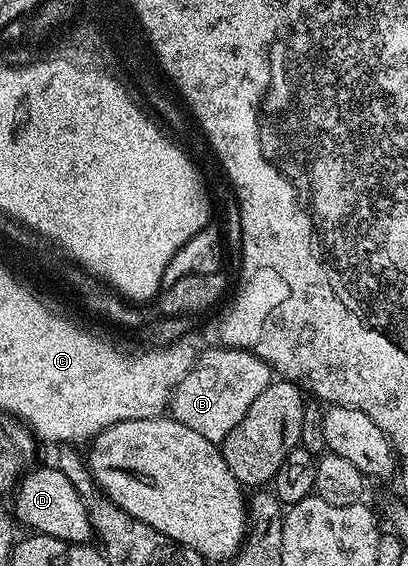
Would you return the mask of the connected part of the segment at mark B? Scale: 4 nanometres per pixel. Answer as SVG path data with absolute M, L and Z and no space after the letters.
M217 349L197 355L194 367L171 394L168 410L180 424L192 428L192 432L200 432L204 440L221 444L228 432L244 420L248 408L252 408L252 400L268 388L272 371L267 362L246 350Z

